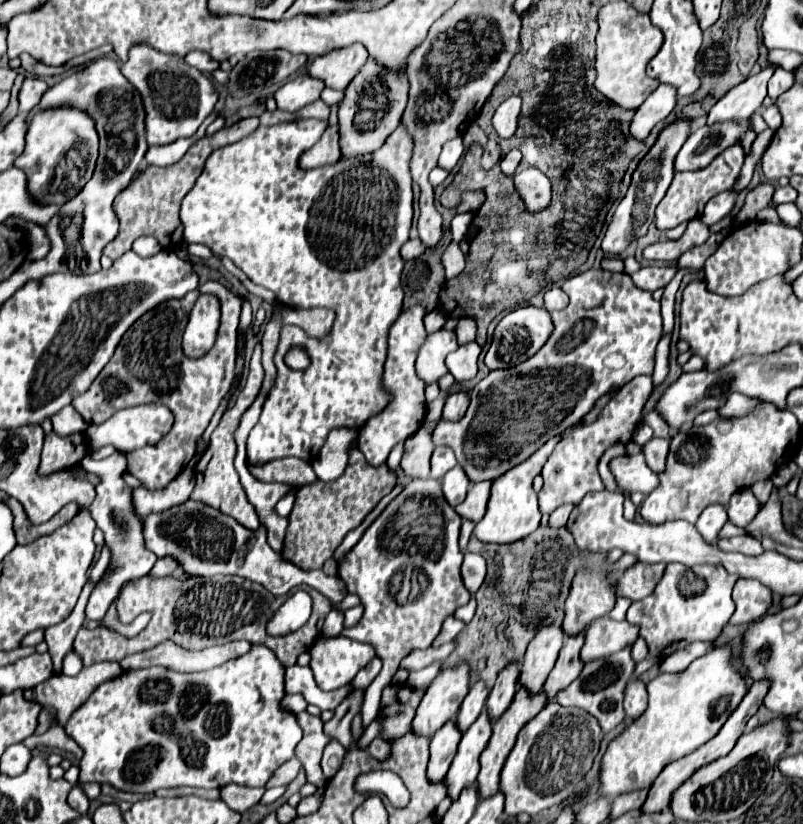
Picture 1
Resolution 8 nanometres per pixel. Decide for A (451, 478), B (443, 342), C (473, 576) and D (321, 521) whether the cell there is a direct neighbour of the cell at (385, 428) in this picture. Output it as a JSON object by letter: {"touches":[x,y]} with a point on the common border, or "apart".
{"A":"apart","B":{"touches":[415,362]},"C":"apart","D":{"touches":[367,460]}}

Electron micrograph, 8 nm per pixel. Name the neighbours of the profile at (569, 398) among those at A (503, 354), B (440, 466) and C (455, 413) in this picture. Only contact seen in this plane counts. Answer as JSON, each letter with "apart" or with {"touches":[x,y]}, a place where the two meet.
{"A":{"touches":[534,353]},"B":{"touches":[451,449]},"C":{"touches":[458,419]}}

